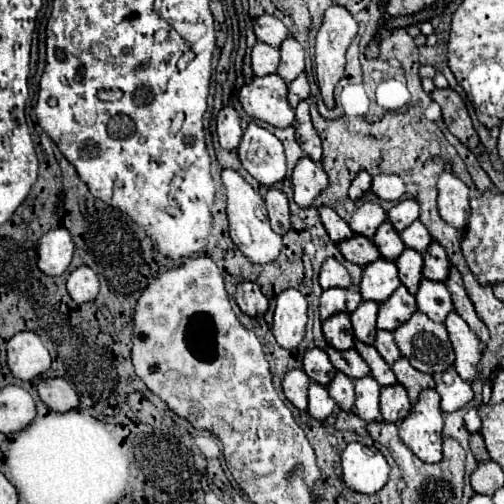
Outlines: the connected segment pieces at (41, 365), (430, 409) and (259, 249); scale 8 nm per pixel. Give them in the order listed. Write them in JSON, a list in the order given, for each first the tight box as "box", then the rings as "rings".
[{"box":[6,332,50,380],"rings":[[[18,332],[6,346],[8,368],[20,380],[34,380],[50,368],[50,354],[34,332]]]},{"box":[398,390,442,460],"rings":[[[436,390],[420,392],[418,402],[398,426],[400,440],[422,460],[442,460],[442,410]]]},{"box":[222,168,282,264],"rings":[[[232,168],[222,170],[222,182],[226,188],[226,196],[228,196],[228,222],[230,222],[230,238],[232,242],[238,246],[238,250],[254,264],[266,264],[278,258],[280,248],[282,248],[282,236],[278,236],[268,222],[268,214],[266,214],[266,206],[262,196]]]}]

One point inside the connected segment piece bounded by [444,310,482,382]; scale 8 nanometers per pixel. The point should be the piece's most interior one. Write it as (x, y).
(467, 347)

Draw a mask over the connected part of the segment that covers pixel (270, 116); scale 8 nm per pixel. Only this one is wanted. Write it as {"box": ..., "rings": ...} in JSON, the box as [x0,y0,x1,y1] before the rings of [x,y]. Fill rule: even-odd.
{"box":[238,74,294,128],"rings":[[[268,74],[244,84],[238,100],[248,116],[286,128],[294,124],[294,108],[288,104],[286,94],[286,82],[278,74]]]}

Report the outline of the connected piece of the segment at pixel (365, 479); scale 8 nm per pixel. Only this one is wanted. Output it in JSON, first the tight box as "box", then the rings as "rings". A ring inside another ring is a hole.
{"box":[342,442,390,494],"rings":[[[350,442],[342,452],[342,474],[350,490],[376,494],[388,482],[390,466],[376,448]]]}

